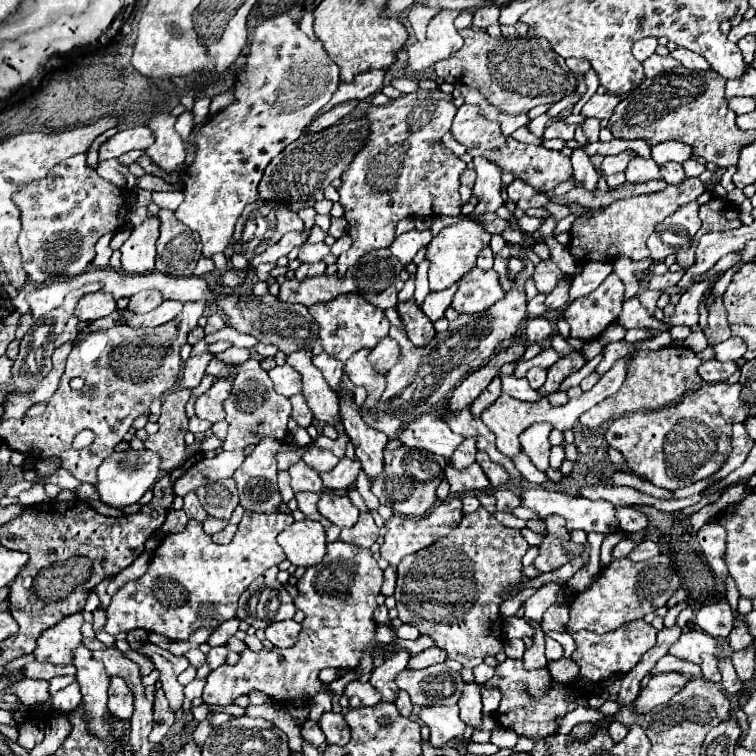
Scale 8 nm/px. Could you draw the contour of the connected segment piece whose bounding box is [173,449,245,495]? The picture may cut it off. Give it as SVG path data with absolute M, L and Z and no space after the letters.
M239 449L217 453L213 459L201 459L173 483L173 493L187 495L189 491L195 491L201 485L215 483L223 477L231 477L233 471L243 463L243 459L245 455Z

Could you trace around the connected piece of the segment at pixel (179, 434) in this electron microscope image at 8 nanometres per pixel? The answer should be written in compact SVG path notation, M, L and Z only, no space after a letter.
M191 389L173 391L163 401L163 411L159 415L159 431L149 435L145 441L145 449L155 451L161 457L159 475L167 475L177 467L183 467L187 461L185 455L185 433L187 433L187 417L185 417L185 403L191 399Z

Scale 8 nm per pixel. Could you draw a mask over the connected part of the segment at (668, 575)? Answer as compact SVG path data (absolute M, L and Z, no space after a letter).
M657 555L643 563L635 563L629 557L611 559L611 563L605 569L601 569L593 585L587 591L575 595L567 633L575 633L579 629L587 629L593 633L615 631L621 625L635 619L643 619L645 613L663 607L679 587L681 579L675 573L667 555Z

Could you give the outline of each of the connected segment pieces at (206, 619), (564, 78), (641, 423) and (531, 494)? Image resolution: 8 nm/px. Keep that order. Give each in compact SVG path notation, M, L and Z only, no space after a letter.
M245 511L232 541L217 545L199 521L189 519L185 531L167 535L159 543L147 573L113 595L103 631L117 635L121 631L145 629L173 641L189 639L191 633L203 627L215 631L223 621L235 617L237 599L251 581L285 559L275 537L291 523L293 517L285 513L263 515Z
M463 29L461 33L465 45L449 59L435 63L437 77L455 77L459 83L477 89L507 115L529 113L537 105L553 105L577 89L577 77L565 59L555 55L541 39L493 39L479 29Z
M727 381L721 383L705 383L703 387L687 393L679 403L657 409L657 411L637 411L629 415L621 415L605 431L607 443L621 451L627 467L635 471L635 475L645 477L651 481L655 487L665 487L665 489L681 489L687 485L693 485L701 479L707 479L713 475L729 457L731 453L731 427L735 421L745 421L747 419L747 405L741 399L741 385L729 385Z
M525 489L521 493L521 505L533 509L541 519L547 515L561 515L567 529L613 533L617 531L617 521L613 515L613 505L609 501L591 501L585 497L571 497L567 493L549 489Z

